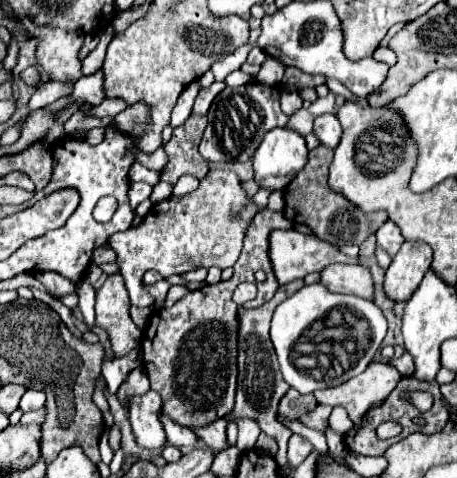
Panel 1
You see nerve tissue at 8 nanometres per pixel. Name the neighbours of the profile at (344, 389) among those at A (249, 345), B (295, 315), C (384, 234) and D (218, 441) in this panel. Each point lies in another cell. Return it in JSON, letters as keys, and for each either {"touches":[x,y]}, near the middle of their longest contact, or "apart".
{"A":"apart","B":{"touches":[344,381]},"C":"apart","D":"apart"}

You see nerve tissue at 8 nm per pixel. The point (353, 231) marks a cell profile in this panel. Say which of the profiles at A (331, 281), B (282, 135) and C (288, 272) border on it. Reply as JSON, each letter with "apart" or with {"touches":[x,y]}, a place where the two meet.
{"A":"apart","B":{"touches":[299,172]},"C":{"touches":[323,239]}}

